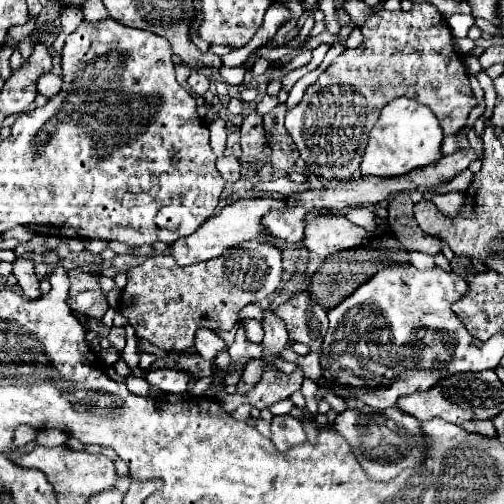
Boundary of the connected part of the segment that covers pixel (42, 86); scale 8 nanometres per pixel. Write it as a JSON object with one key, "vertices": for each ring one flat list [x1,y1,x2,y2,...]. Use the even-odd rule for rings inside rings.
{"vertices":[[46,73,38,79,38,93,46,95,46,97,54,97,60,89,62,89,62,77,54,75,54,73]]}

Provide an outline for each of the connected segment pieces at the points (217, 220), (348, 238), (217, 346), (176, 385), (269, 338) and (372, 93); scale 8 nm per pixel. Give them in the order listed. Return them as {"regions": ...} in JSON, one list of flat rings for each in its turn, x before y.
{"regions":[[[238,199,234,203,228,203,216,215,206,219,206,223,202,223,198,227,198,231,194,231,194,235,182,237,182,239,174,241,172,245,168,245,168,253,174,257,174,261,178,265,192,265,192,263,200,263,200,261,220,257,226,249,236,247,242,241,256,239,256,241,274,243,274,237,270,237,262,231,258,219,264,217,270,209,282,209,284,205,286,205,284,199]],[[310,209,304,217,304,233,304,245,320,257,328,257,350,247,362,247,370,237,342,213,328,209]],[[202,329,198,331,198,335,194,337,194,349,204,357,204,359,214,359,218,351,228,349,224,345,224,341,210,329]],[[152,369,148,371,146,379,164,393,184,393,192,377,186,375,186,371,178,371,178,369]],[[270,307,264,309,262,327,264,327,264,339,262,339,262,345,264,345,264,361,268,365,274,365,274,359,278,359,278,353,286,347,288,331,286,331,284,321]],[[414,3,410,11,382,11,364,23,362,35,362,45,344,51,342,57,336,57,318,77,318,81,306,89,302,101,286,113,286,131,294,139,310,175,330,179,352,177,358,171,360,159,364,155,368,133,376,123,382,105,390,99,408,97,418,103,426,103,426,107,438,115,444,135,454,135,458,129,462,129,466,125,468,113,472,107,476,107,464,65,452,47,452,33,446,29,442,13,432,3]]]}

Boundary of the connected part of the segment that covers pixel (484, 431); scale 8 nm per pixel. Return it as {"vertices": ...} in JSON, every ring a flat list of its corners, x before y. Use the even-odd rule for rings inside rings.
{"vertices":[[470,421,464,425,468,431,480,433,480,435,488,435,488,437,496,437,496,429,492,425,492,421]]}

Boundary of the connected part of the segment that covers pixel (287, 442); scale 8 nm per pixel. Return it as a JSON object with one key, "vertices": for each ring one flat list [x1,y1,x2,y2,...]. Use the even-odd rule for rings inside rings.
{"vertices":[[278,415,272,419,272,443,278,451,288,451,294,445,306,441,306,433,302,429,302,421,292,415]]}

